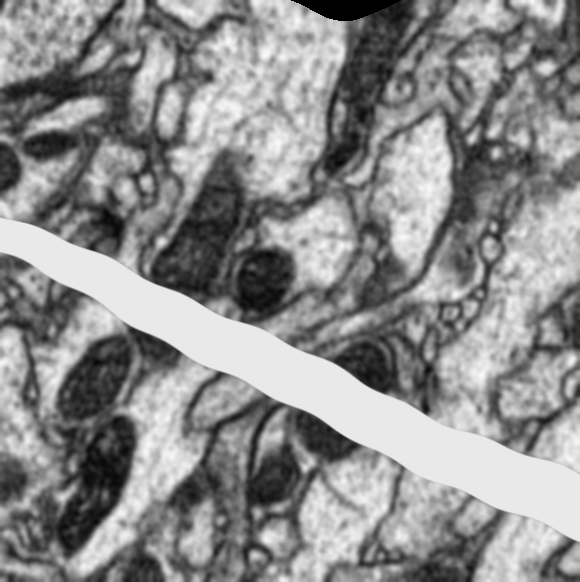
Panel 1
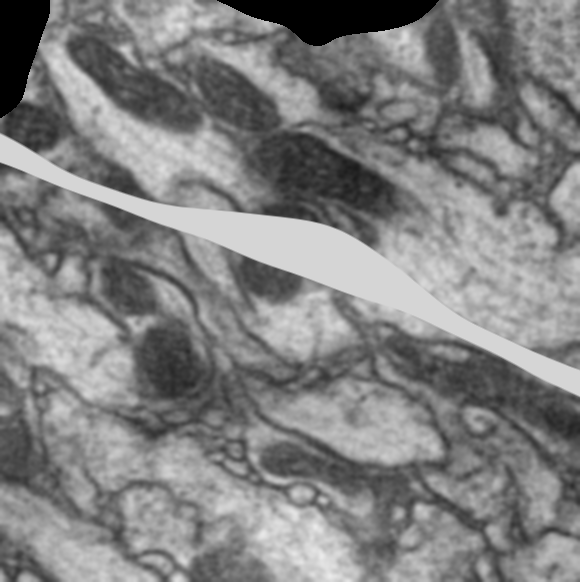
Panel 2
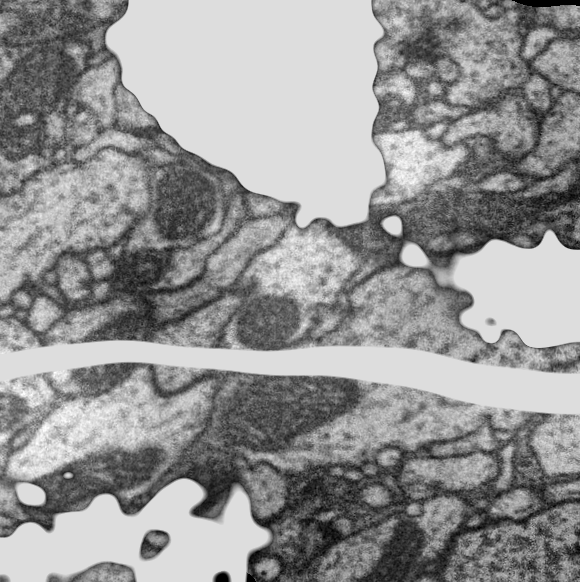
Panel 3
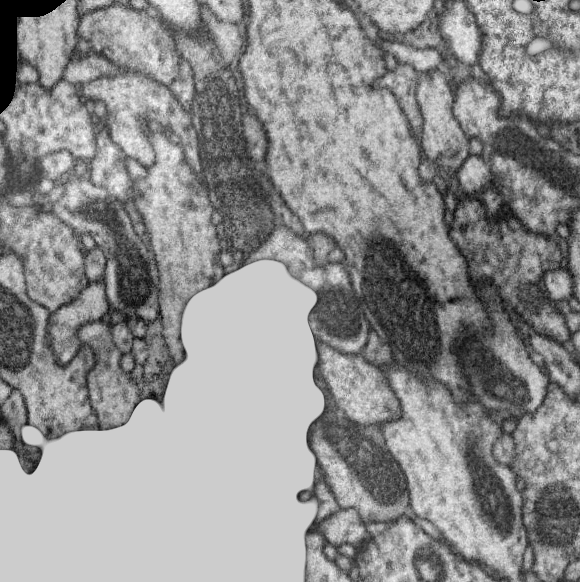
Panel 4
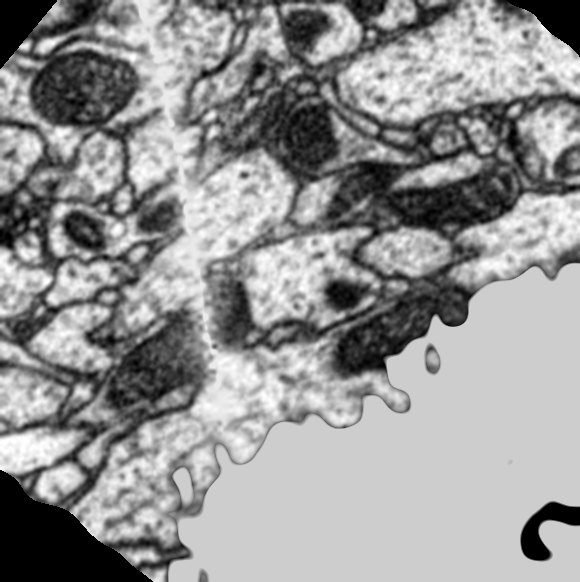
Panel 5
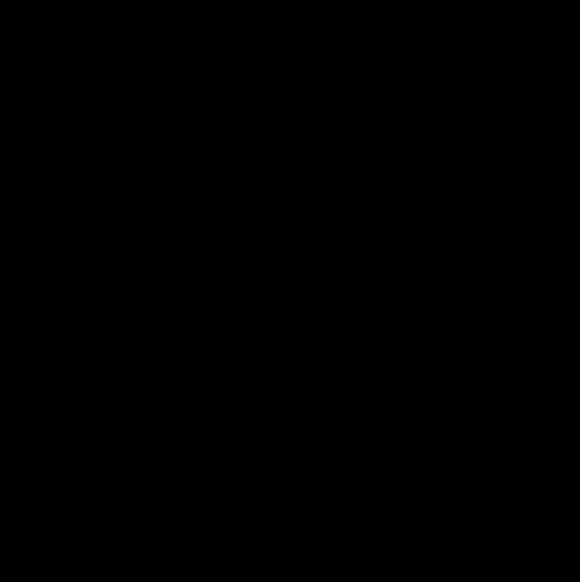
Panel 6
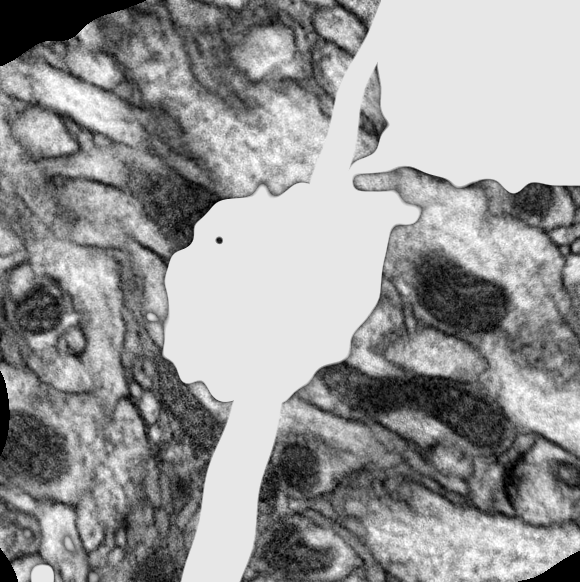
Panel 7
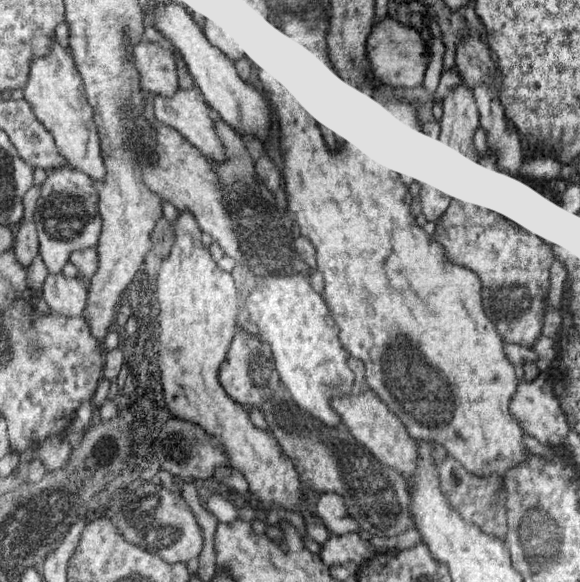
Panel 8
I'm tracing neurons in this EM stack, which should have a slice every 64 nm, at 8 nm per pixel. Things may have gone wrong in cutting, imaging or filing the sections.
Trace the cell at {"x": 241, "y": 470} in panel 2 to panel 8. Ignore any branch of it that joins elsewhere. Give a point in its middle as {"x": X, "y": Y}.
{"x": 113, "y": 359}

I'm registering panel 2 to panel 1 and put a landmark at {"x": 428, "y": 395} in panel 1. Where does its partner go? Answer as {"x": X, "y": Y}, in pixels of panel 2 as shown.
{"x": 150, "y": 424}

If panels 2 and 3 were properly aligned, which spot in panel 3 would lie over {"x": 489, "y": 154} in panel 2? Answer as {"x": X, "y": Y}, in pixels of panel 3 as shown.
{"x": 462, "y": 465}

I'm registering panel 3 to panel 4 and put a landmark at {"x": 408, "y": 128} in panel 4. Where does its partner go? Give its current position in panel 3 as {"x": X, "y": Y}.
{"x": 437, "y": 442}

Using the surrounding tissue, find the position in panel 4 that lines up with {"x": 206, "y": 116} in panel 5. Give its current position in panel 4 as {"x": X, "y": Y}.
{"x": 120, "y": 367}

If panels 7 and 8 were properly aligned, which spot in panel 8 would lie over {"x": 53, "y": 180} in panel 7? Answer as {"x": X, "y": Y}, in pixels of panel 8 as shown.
{"x": 137, "y": 108}

